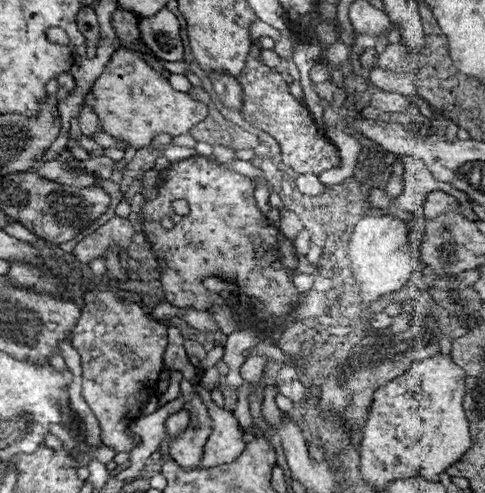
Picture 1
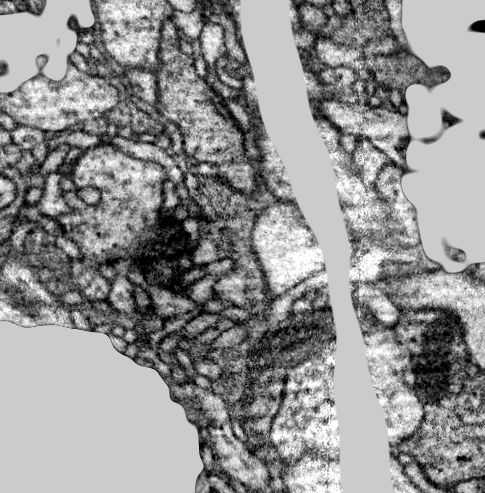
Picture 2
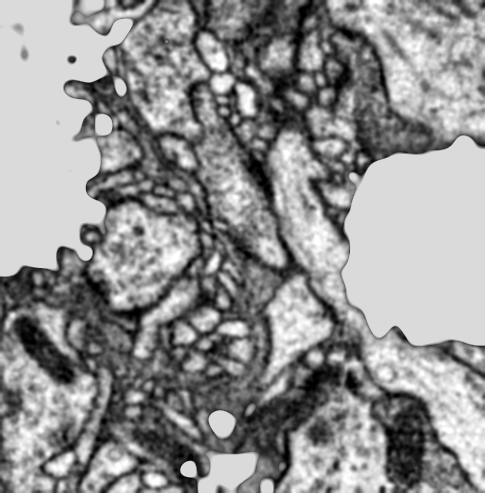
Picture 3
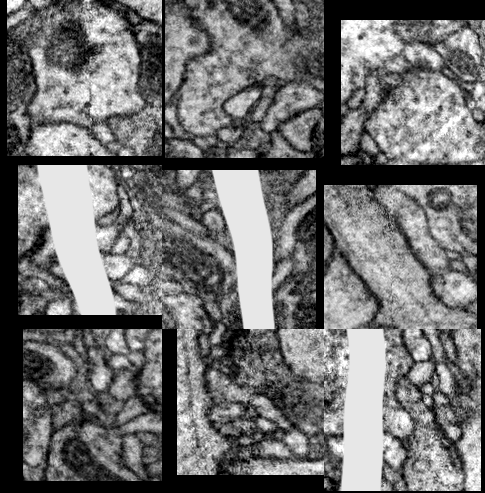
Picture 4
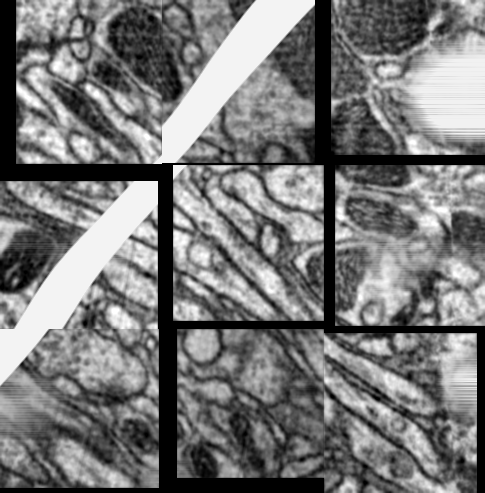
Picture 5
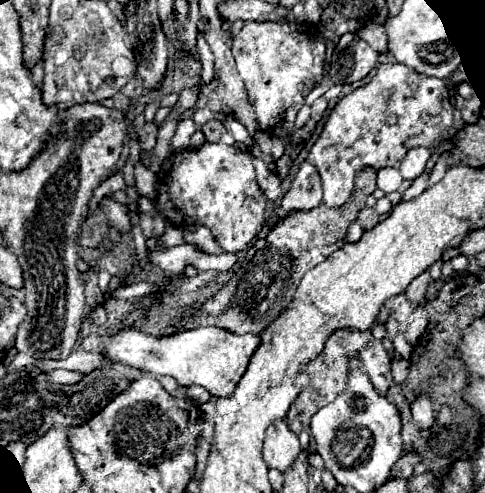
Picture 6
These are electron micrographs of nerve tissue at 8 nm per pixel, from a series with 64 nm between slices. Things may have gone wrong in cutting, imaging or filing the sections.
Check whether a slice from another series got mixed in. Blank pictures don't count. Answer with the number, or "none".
5

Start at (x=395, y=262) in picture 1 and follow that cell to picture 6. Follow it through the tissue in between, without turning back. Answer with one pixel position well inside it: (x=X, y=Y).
(x=216, y=360)

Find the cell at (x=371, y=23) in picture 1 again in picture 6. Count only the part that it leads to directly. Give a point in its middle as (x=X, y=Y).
(x=480, y=241)

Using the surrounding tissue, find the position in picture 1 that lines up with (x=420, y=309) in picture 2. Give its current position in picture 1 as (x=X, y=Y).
(x=473, y=330)

